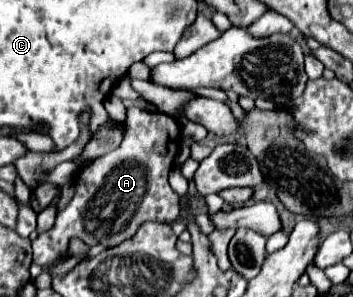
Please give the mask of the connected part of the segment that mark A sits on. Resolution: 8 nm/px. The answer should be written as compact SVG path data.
M128 106L126 120L124 120L122 144L114 152L108 152L108 154L92 160L92 164L88 164L86 168L78 170L78 174L74 176L76 192L74 192L72 200L66 204L66 208L58 210L54 226L46 232L40 232L38 238L32 242L34 262L40 266L56 262L62 254L68 252L70 238L80 238L90 248L96 244L110 248L110 246L118 246L122 240L132 238L134 232L138 232L138 228L144 222L152 220L152 222L172 224L180 216L180 204L178 204L178 194L168 184L168 172L174 166L174 158L180 150L180 142L182 142L180 126L174 118L170 118L162 112L146 112L142 108Z

